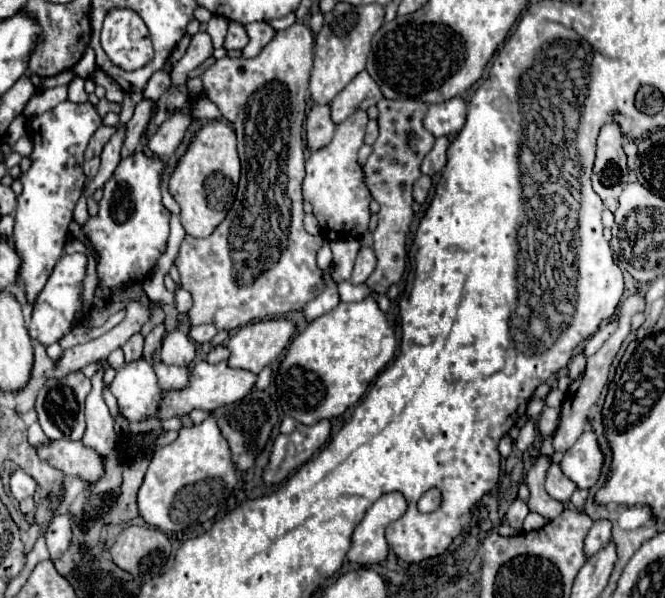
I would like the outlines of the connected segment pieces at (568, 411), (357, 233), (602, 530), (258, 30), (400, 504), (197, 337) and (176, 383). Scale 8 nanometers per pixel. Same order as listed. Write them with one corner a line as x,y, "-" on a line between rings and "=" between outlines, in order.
631,295
631,297
621,305
621,309
619,309
619,329
605,341
605,345
603,345
595,355
591,355
591,357
587,359
587,369
585,369
585,373
583,373
577,381
571,383
569,391
565,393
563,407
561,407
561,421
559,421
557,433
555,433
555,437
553,437
553,447
555,447
555,451
565,453
565,451
577,441
577,437
581,437
581,433
591,425
589,411
591,411
591,407
599,401
603,389
605,389
607,383
609,383
609,367
611,367
611,363
613,363
613,359
615,359
615,355
617,355
617,351
619,351
623,339
625,339
625,337
629,335
629,331
631,331
631,317
633,317
635,313
643,311
643,309
645,309
645,301
643,301
639,295
=
357,111
349,119
337,125
335,137
329,145
313,151
307,159
307,175
303,181
303,195
313,205
321,235
329,241
337,239
359,239
367,231
371,193
365,185
363,167
357,163
357,151
363,145
367,111
=
609,519
595,521
585,537
585,555
587,557
595,555
609,541
609,537
611,537
611,521
=
267,21
249,23
249,25
245,25
245,29
247,29
247,35
249,35
249,43
243,49
243,57
247,57
247,59
261,53
261,49
265,45
269,45
269,41
273,41
273,37
277,33
=
387,493
377,499
375,505
367,511
365,519
357,525
347,559
361,567
383,563
387,559
385,527
403,517
405,509
407,501
401,493
=
197,325
197,327
189,329
189,335
195,343
209,343
217,335
217,327
215,325
=
155,363
155,373
161,385
165,385
167,391
171,389
185,389
189,385
189,371
185,367
171,367
165,363

